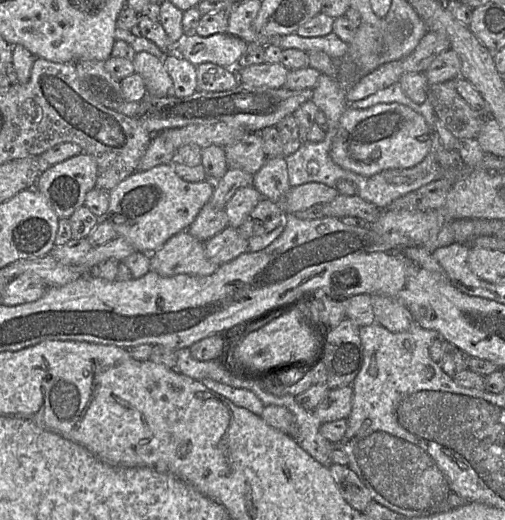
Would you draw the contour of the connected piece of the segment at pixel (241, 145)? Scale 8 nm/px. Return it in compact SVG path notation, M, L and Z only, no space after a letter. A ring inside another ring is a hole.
M250 133L224 147L228 168L255 174L267 160L259 133Z

